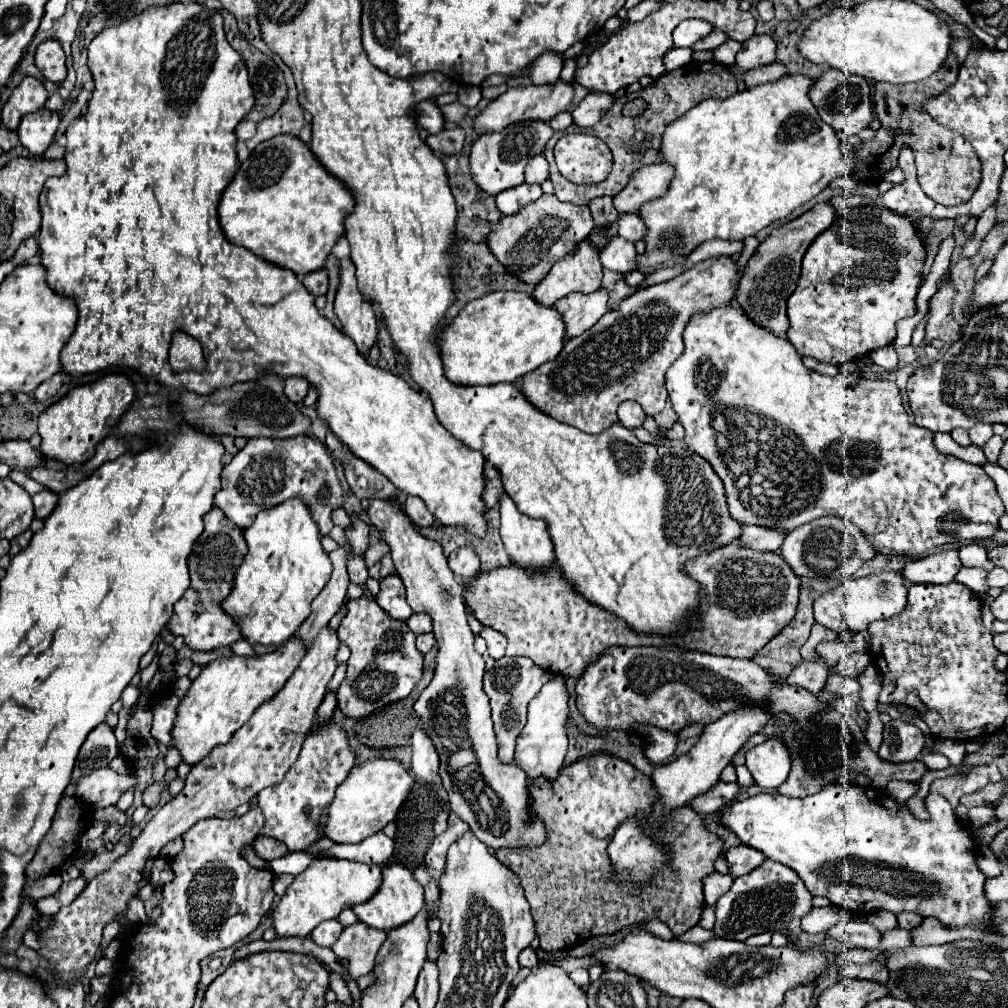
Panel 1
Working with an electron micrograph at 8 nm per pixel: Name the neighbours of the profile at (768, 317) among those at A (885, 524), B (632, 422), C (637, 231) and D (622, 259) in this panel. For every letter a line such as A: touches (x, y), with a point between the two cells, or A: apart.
A: touches (755, 322)
B: apart
C: apart
D: apart

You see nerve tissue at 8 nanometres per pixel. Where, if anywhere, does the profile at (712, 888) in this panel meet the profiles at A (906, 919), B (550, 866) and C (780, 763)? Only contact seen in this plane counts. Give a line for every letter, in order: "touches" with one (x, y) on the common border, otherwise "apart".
A: apart
B: touches (703, 887)
C: apart

